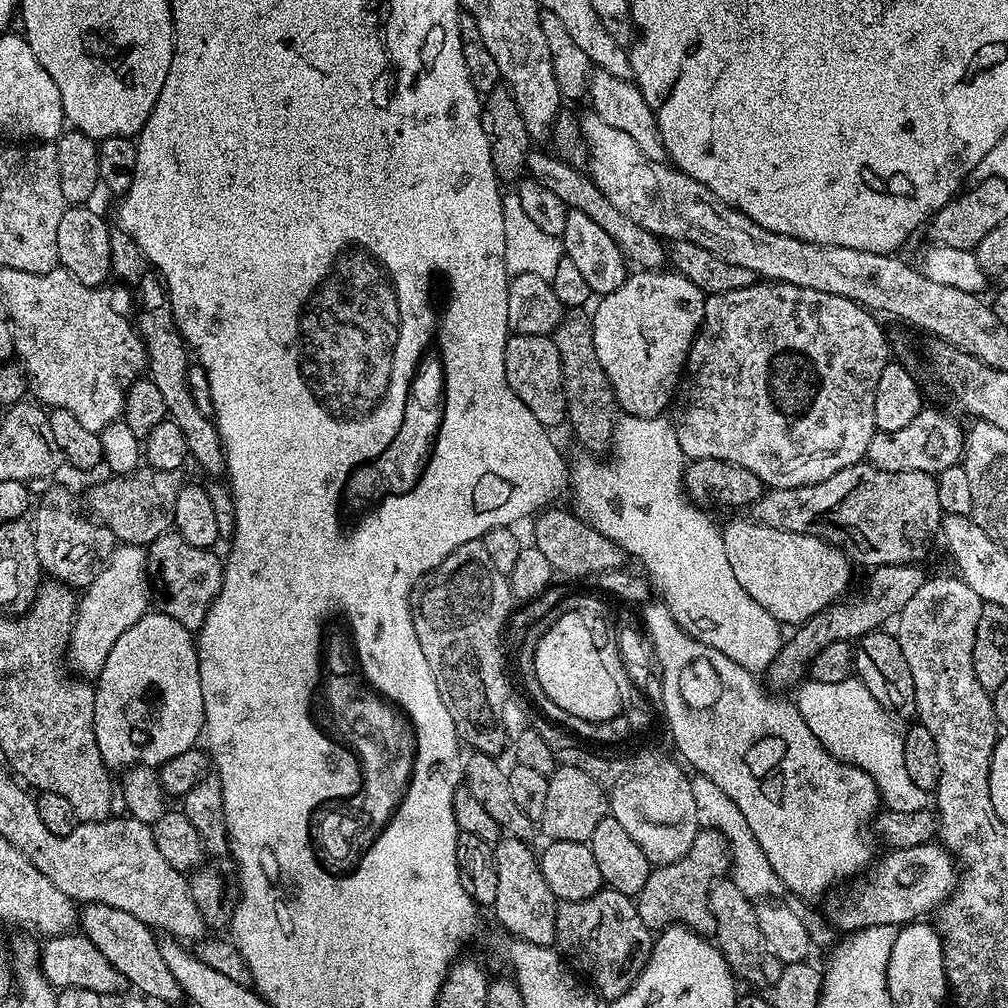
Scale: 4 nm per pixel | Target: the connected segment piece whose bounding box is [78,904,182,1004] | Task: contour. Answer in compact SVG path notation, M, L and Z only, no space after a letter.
M85 904L78 912L78 926L84 937L102 952L106 961L112 964L125 981L136 987L133 989L137 993L147 996L153 1002L161 1000L164 1004L172 1004L176 999L181 999L178 978L170 974L166 958L162 958L157 933L134 918L134 914L126 914L126 910L118 910L105 904Z

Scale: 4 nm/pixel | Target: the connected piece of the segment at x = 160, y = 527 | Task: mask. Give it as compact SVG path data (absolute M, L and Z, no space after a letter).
M141 466L135 472L128 473L127 476L113 475L108 479L112 480L106 481L105 484L96 484L89 490L89 510L87 509L87 511L99 523L106 525L115 534L120 544L147 546L155 542L163 532L167 532L173 527L174 501L178 498L178 490L182 483L180 472L167 472L166 470Z

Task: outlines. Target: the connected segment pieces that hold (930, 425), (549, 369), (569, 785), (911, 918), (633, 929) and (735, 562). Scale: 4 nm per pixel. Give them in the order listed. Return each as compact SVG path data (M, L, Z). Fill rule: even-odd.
M928 406L921 407L910 426L889 432L877 431L868 447L867 459L877 468L887 472L918 470L938 474L950 466L961 463L964 454L965 429L959 428L944 412L935 412Z
M534 334L509 335L504 355L506 382L530 406L530 414L538 418L545 428L555 429L555 424L564 424L566 409L564 406L564 387L562 386L562 362L558 358L558 346L551 335L535 336Z
M573 766L557 767L555 772L548 776L548 785L546 786L546 807L539 820L539 827L544 827L544 832L548 835L549 841L561 840L562 842L582 842L589 843L594 834L594 829L598 827L598 822L609 815L610 796L606 791L605 785L599 784L590 778L585 771L576 770Z
M939 843L910 846L909 848L893 848L883 853L885 856L875 861L867 869L865 880L857 879L852 889L841 898L840 904L832 904L828 908L828 916L841 928L841 933L855 934L862 928L875 924L894 924L903 926L919 921L929 912L935 913L940 905L951 896L958 883L958 864L951 852Z
M605 886L600 889L598 894L586 898L582 902L566 902L562 900L556 905L555 947L569 961L572 959L573 962L571 961L571 963L581 973L584 971L588 975L586 977L587 983L601 997L604 995L603 999L605 1001L617 1000L622 994L626 994L626 990L630 990L630 986L634 986L634 982L640 977L642 970L646 966L646 962L650 958L653 943L653 933L642 922L642 918L636 909L635 899L613 888Z
M748 518L723 525L722 535L734 578L781 625L805 624L847 593L844 591L852 580L854 565L843 547L835 548L835 543L820 536L778 530Z

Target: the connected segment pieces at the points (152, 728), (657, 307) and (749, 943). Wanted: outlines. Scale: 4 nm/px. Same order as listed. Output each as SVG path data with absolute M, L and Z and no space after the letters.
M159 610L145 612L122 638L118 638L118 642L114 642L106 657L106 666L102 666L99 676L95 677L94 687L94 734L104 765L109 770L125 766L156 770L170 762L170 758L178 758L178 754L197 747L196 739L201 739L204 731L202 682L198 674L196 640L182 622L174 622L174 618Z
M636 270L622 282L618 290L599 297L596 312L591 313L594 330L594 350L598 350L598 362L610 378L610 386L616 395L621 413L650 418L659 416L664 407L673 403L682 379L685 364L688 363L688 351L692 340L700 330L704 320L704 301L706 297L694 282L681 276L675 270Z
M721 878L712 884L708 905L714 916L714 943L733 973L758 986L771 986L778 980L783 968L780 959L770 950L769 942L759 929L755 905L747 899L730 878Z

